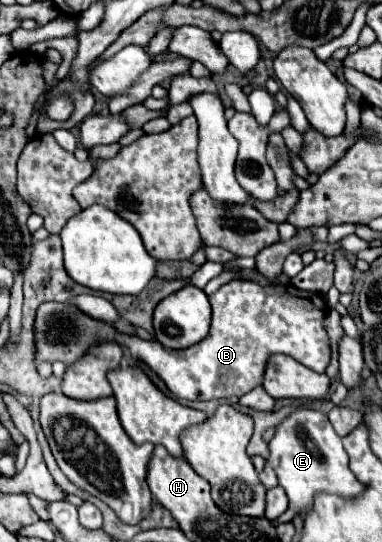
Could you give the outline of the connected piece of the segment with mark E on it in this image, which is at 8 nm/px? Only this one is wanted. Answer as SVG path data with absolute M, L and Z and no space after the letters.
M296 410L282 424L278 424L276 434L268 446L278 484L290 498L288 510L276 522L288 522L298 514L304 516L314 506L314 496L320 492L338 494L342 498L356 498L364 492L364 484L356 480L348 468L348 454L342 446L342 438L334 432L326 414L322 412Z

